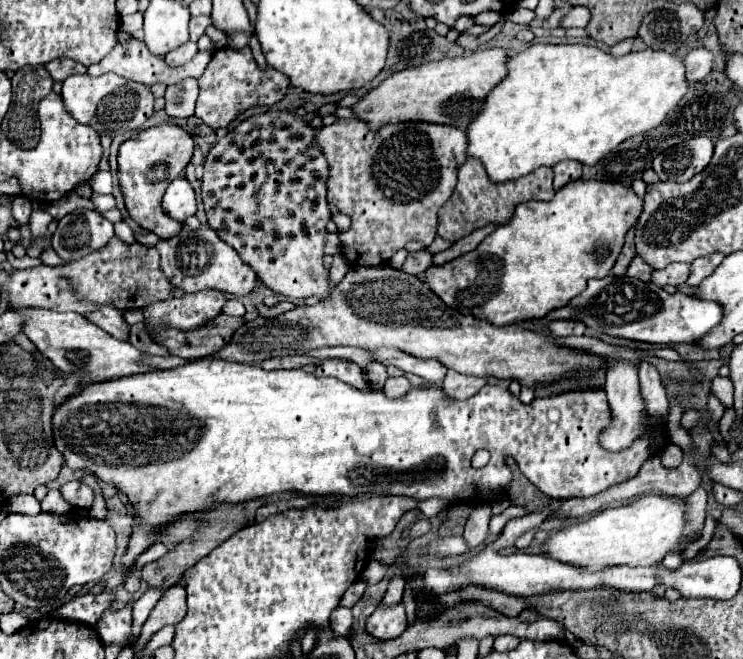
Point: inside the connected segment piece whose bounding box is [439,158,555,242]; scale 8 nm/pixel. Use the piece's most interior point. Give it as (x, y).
(477, 201)

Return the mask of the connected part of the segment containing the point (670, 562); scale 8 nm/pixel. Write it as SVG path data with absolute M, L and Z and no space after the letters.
M679 548L679 550L669 552L663 559L663 566L669 568L669 570L676 570L683 563L682 554L684 551L684 548Z

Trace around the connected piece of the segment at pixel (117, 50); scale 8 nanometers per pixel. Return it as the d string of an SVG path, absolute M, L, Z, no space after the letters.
M131 38L127 44L117 44L101 62L97 64L91 64L87 68L87 72L91 76L99 76L99 74L107 74L107 72L115 72L119 76L125 76L127 80L135 80L135 82L141 82L141 84L147 84L147 86L153 86L157 82L163 82L163 84L177 84L179 80L185 80L185 78L199 78L203 74L203 70L207 68L211 60L211 52L199 52L191 62L187 62L185 66L179 66L179 68L169 68L165 64L163 58L155 56L149 52L149 48L145 46L143 40L137 40L137 38Z

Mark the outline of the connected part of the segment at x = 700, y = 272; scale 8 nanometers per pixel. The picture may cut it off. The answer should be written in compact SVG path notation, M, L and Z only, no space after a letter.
M715 252L715 254L707 254L705 258L699 258L699 260L695 260L693 264L691 264L691 276L689 276L689 280L687 280L687 284L691 286L699 286L707 276L711 276L713 272L715 272L715 268L723 262L723 258L725 258L725 254L721 254L721 252Z

